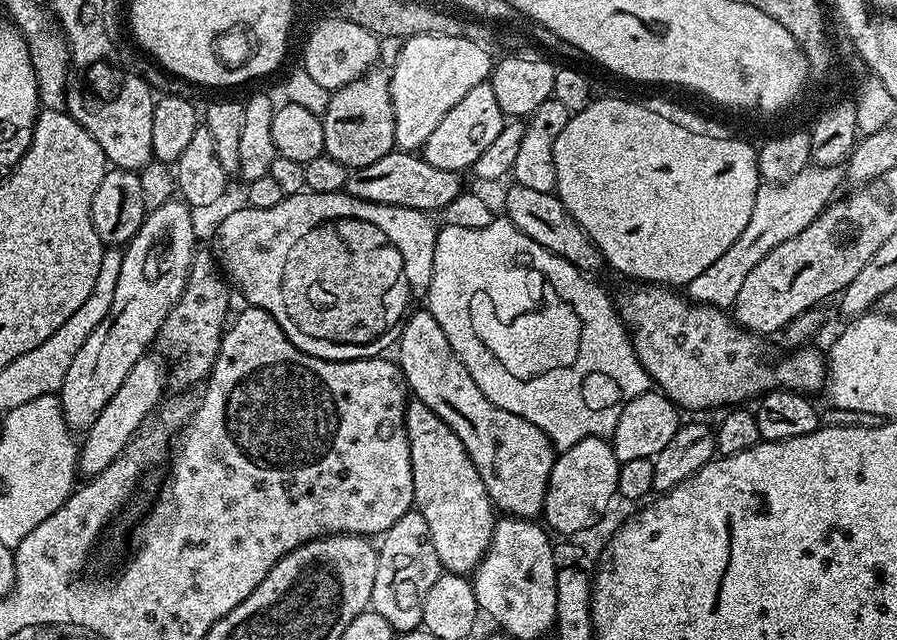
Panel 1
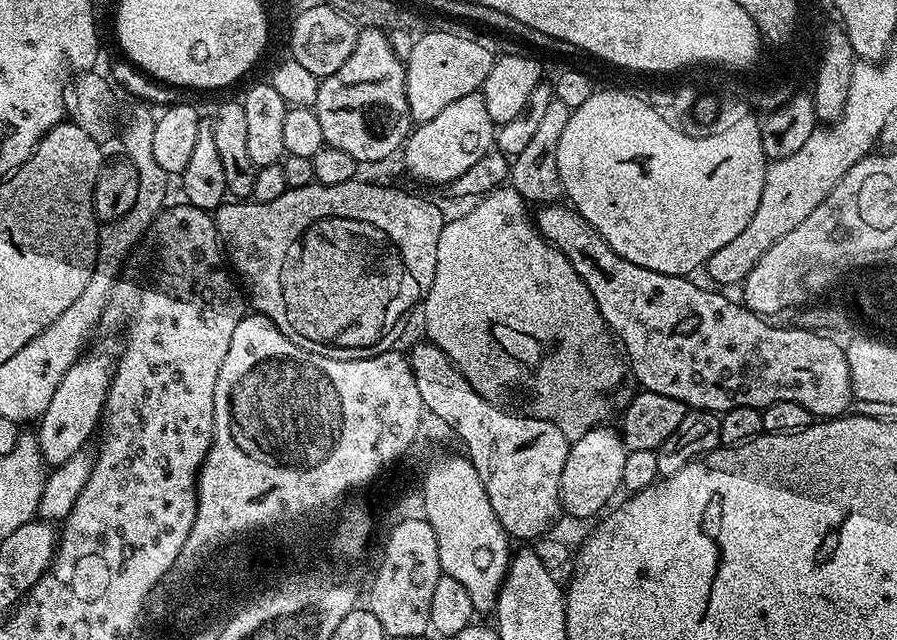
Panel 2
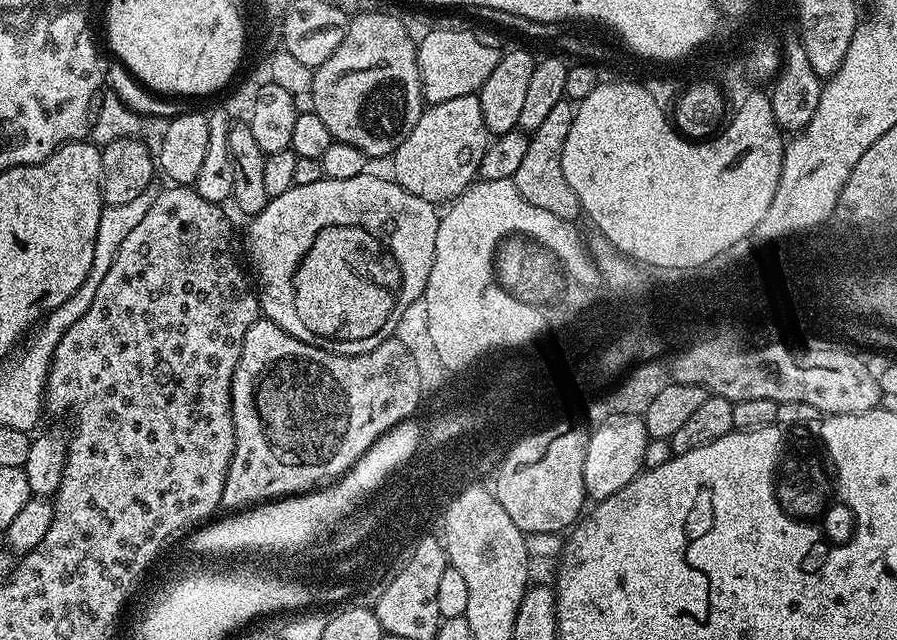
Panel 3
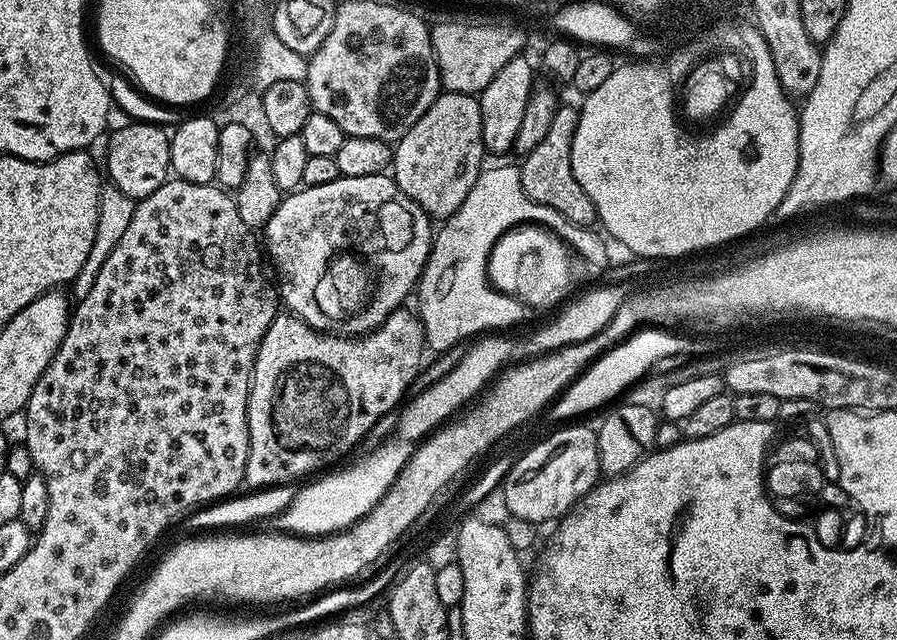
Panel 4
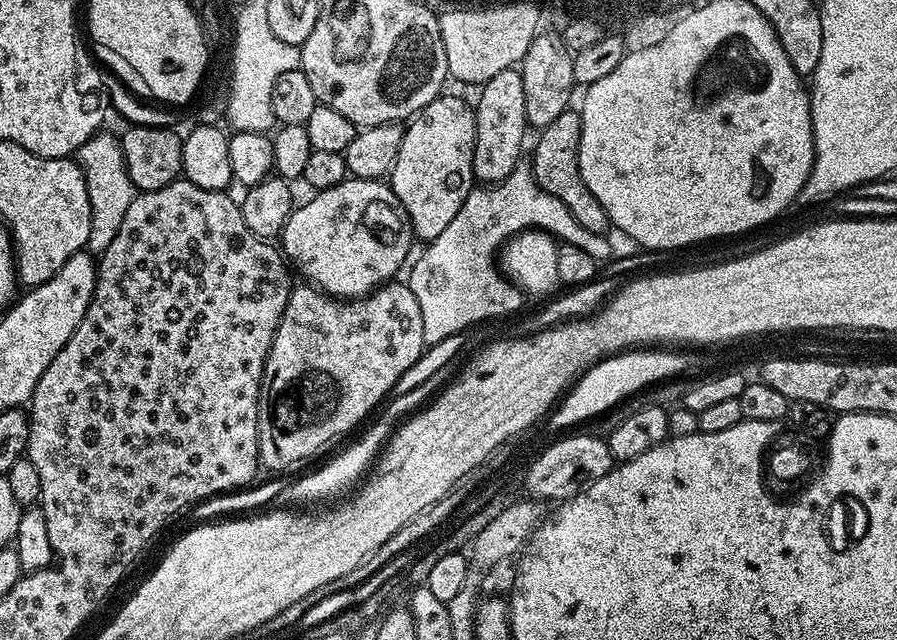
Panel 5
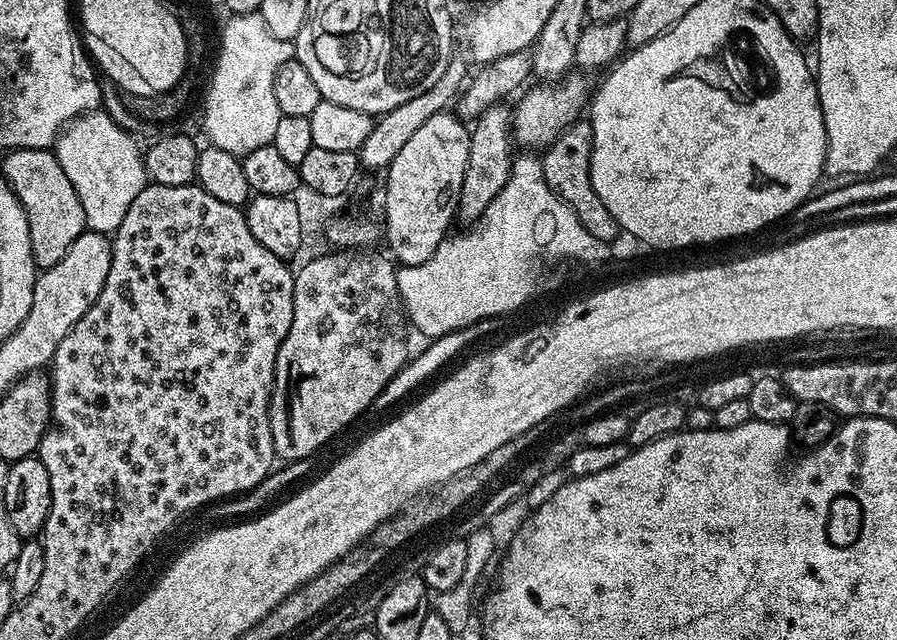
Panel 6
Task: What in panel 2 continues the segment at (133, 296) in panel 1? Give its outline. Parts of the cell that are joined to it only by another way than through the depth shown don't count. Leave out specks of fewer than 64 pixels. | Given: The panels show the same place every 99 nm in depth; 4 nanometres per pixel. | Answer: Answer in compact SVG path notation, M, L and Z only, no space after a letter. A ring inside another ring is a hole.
M90 352L81 355L74 366L66 370L66 378L62 378L58 390L54 390L50 406L46 406L44 415L38 421L40 432L35 437L45 465L57 466L79 454L86 445L84 443L94 436L103 417L108 387L112 384L114 360L104 352Z

